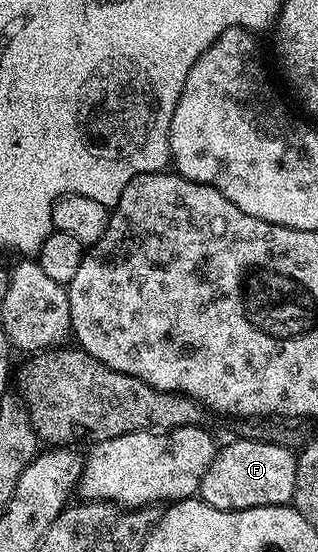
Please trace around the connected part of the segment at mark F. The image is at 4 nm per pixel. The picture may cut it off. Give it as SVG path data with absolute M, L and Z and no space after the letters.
M237 438L231 444L222 444L214 456L212 466L202 479L200 498L216 510L244 510L273 504L289 505L296 490L298 457L291 449L270 444L267 440Z

